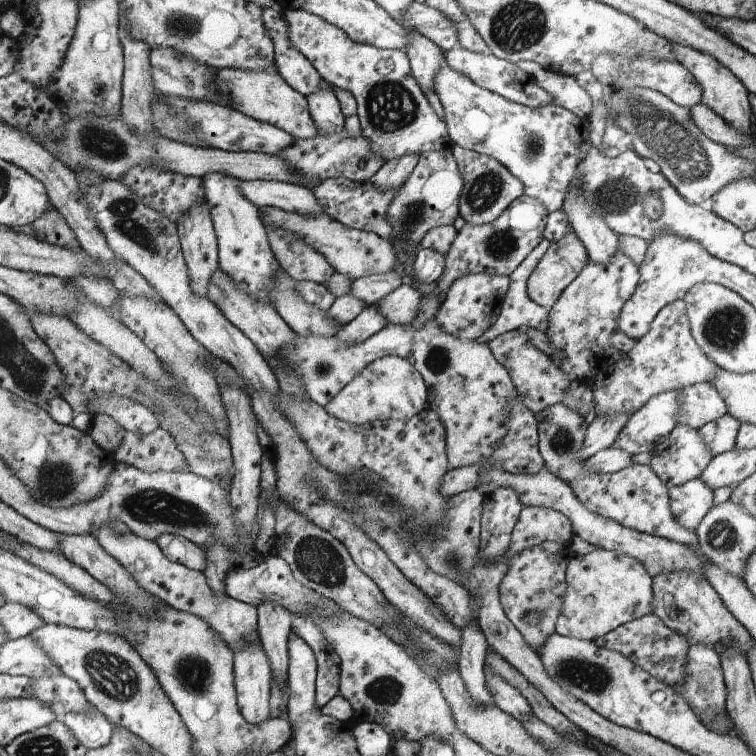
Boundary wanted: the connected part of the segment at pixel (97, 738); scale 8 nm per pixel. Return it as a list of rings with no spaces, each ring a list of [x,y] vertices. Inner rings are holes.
[[[93,705],[90,710],[66,714],[62,721],[66,726],[71,727],[76,738],[88,749],[106,746],[111,740],[114,725],[103,712]]]

